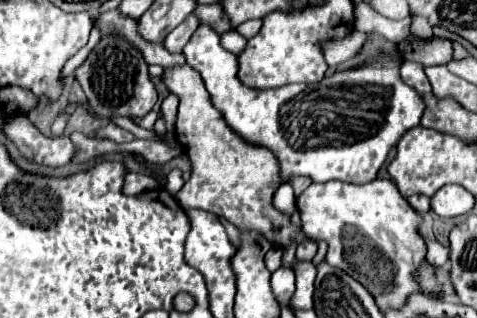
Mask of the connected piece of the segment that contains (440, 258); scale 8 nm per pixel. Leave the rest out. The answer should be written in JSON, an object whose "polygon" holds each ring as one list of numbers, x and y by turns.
{"polygon":[[422,233,421,236,423,236,427,244,427,262,433,264,433,266,437,266,437,268,443,268,443,266,447,264,447,260,449,260,449,248,441,246,441,244,435,242,435,240,429,240,429,238]]}

